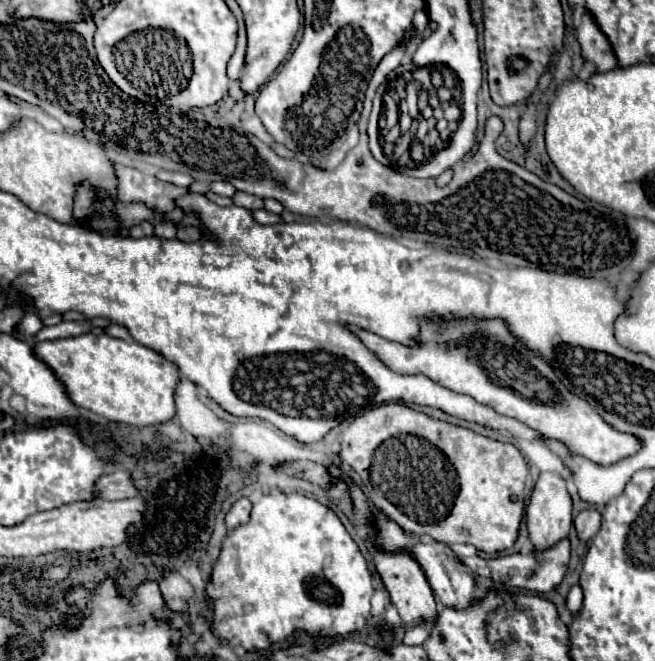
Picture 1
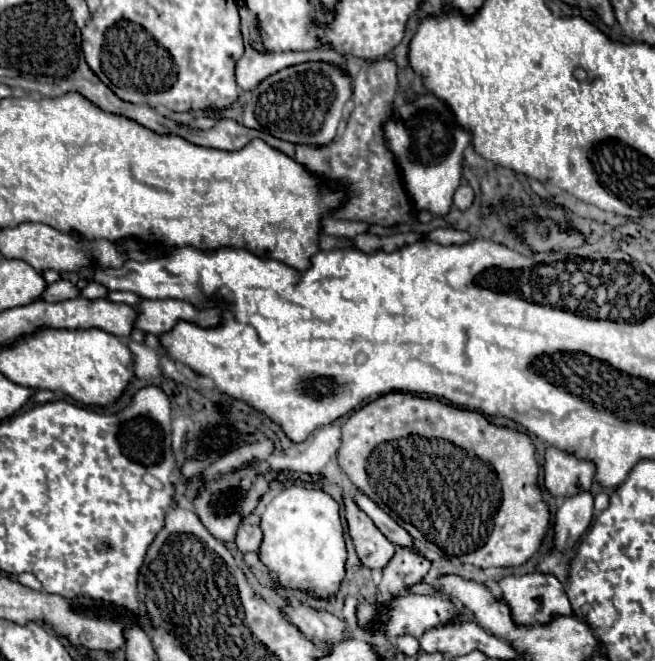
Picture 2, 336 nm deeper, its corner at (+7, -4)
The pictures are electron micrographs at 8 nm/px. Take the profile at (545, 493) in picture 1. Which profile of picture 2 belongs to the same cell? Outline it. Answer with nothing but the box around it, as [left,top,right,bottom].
[544,446,594,498]

